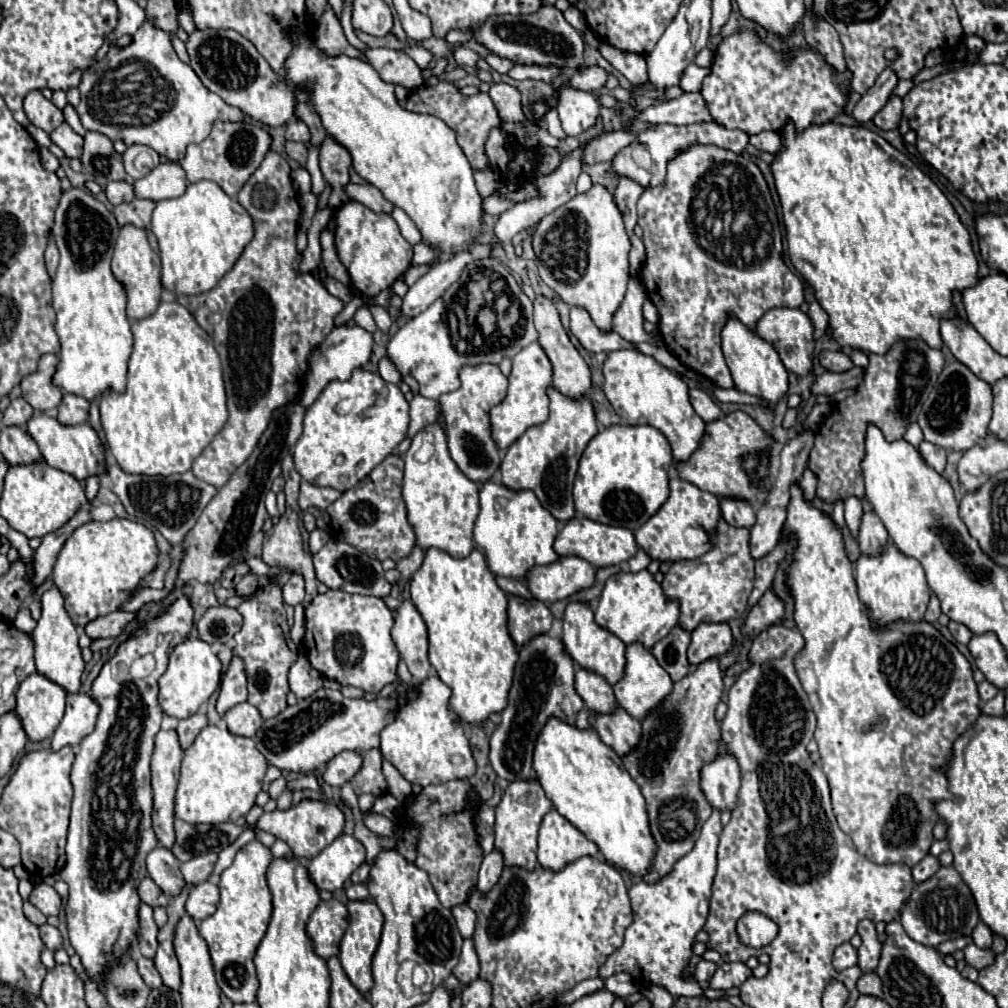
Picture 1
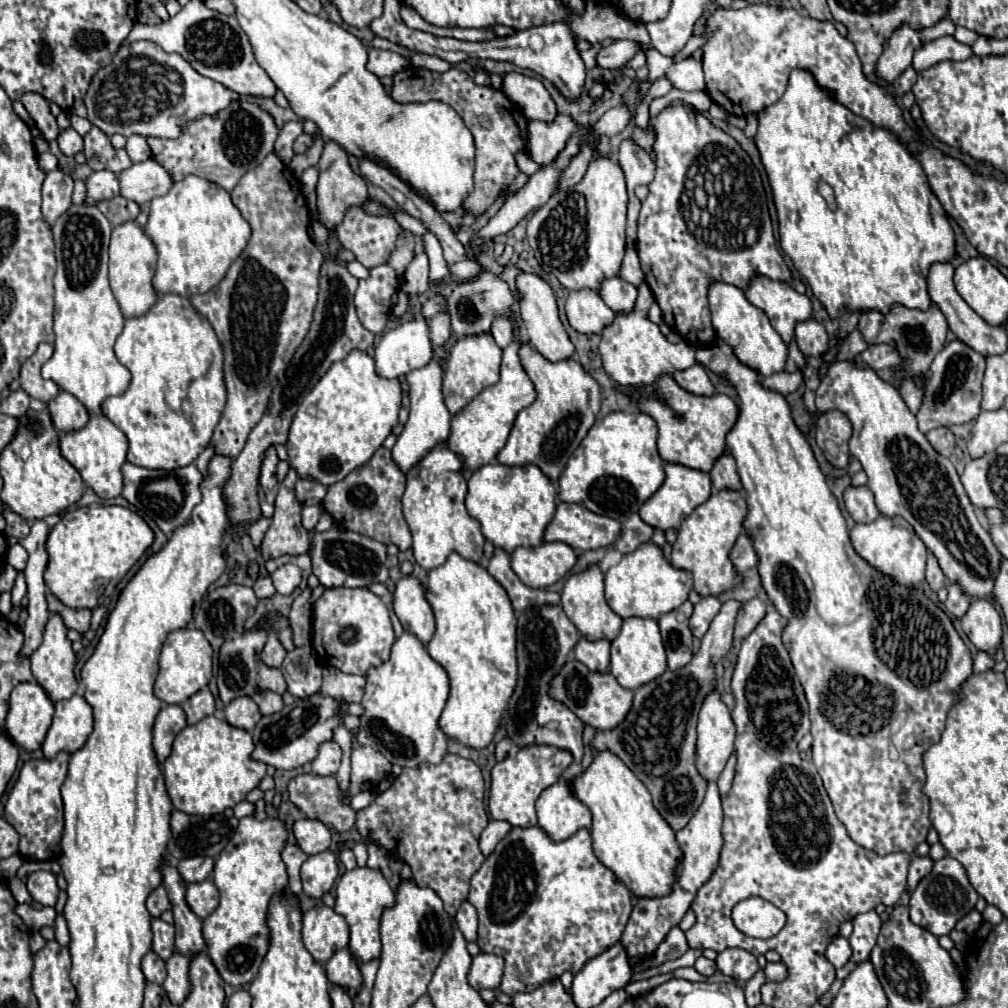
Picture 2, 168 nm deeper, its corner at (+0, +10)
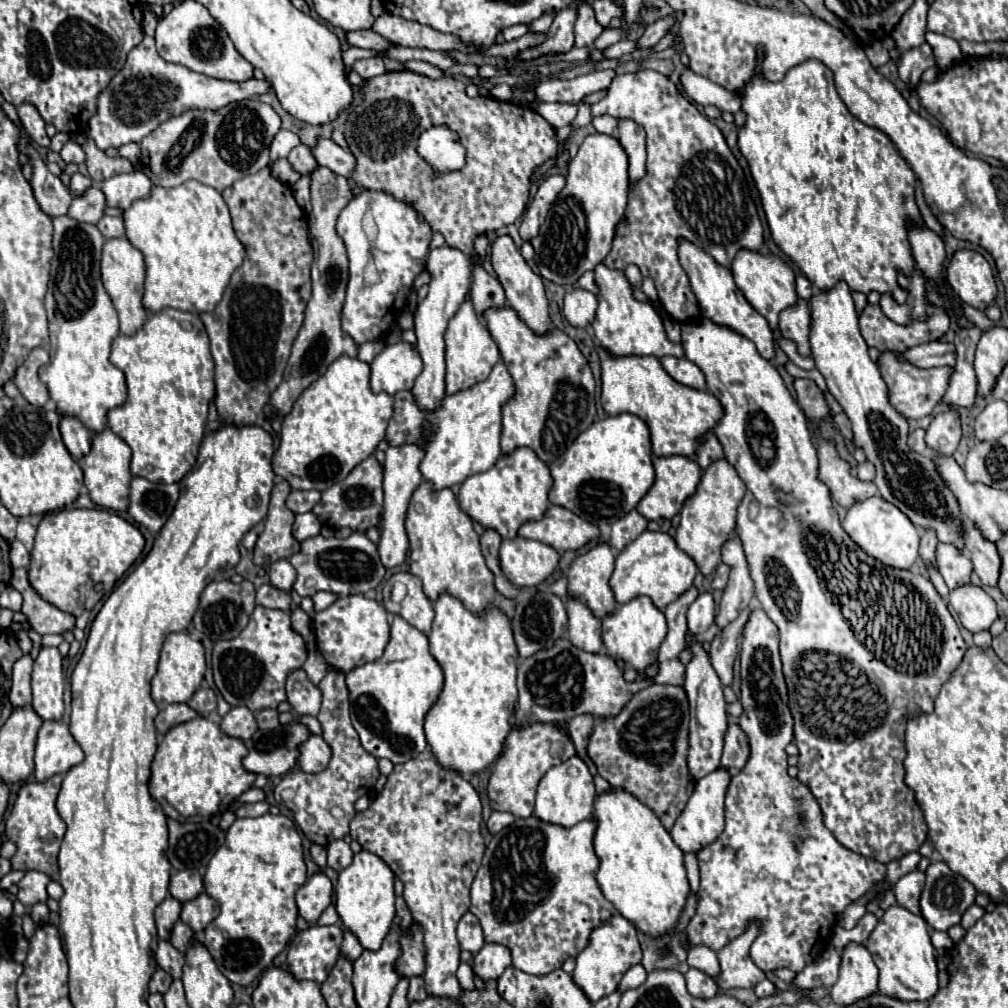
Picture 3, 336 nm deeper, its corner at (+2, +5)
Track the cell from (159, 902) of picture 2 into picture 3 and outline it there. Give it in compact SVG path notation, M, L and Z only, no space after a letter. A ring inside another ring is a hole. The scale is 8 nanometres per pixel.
M168 896L158 908L156 908L156 928L158 928L158 936L168 940L168 934L172 932L172 926L178 922L180 918L180 902L174 900L172 896Z

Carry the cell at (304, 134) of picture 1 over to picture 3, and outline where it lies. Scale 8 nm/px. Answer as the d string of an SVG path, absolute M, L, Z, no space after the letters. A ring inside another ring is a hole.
M280 130L280 132L276 134L276 138L272 140L270 160L274 162L274 160L278 160L278 158L286 158L286 156L290 154L290 150L292 150L294 146L298 146L298 144L300 144L300 138L298 138L294 132L290 132L290 130Z

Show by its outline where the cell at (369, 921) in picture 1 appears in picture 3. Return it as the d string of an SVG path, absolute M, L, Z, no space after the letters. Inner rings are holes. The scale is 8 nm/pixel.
M366 850L354 854L354 862L338 876L336 910L342 918L342 924L356 934L356 938L366 950L378 950L382 946L382 940L392 926L392 918L396 916L394 878L396 876L390 866L380 856Z

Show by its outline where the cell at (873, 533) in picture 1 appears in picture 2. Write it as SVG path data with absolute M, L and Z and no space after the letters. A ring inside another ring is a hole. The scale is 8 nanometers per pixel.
M848 487L844 493L844 503L856 523L870 523L880 517L880 511L874 503L874 495L868 487Z

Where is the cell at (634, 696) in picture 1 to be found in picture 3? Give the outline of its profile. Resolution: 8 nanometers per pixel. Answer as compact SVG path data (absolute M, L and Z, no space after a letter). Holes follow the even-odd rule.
M636 596L602 618L602 640L608 648L608 654L624 660L626 666L632 666L640 672L658 660L658 648L666 638L666 632L668 626L664 612L658 610L648 596Z

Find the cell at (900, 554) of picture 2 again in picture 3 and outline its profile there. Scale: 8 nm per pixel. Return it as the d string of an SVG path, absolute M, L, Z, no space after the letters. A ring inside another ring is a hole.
M872 496L866 498L864 502L854 502L844 520L842 520L844 530L848 532L848 536L870 556L874 556L876 560L890 564L894 568L910 568L914 564L914 560L918 558L918 544L920 544L920 534L916 530L916 526L910 522L910 518L900 512L896 506L892 506L890 502L884 502L884 498L880 496Z

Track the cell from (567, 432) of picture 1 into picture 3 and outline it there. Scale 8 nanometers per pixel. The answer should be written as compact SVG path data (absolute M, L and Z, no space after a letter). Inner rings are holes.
M488 308L482 312L488 332L500 348L504 366L514 380L514 396L502 406L502 454L528 446L546 464L560 454L584 432L596 418L594 378L590 366L576 342L558 328L536 334L520 320L516 310Z

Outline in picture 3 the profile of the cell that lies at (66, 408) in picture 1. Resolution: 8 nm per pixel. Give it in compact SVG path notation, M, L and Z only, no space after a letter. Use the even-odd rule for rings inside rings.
M62 416L60 432L62 432L64 444L66 444L68 452L74 456L74 460L88 454L88 450L92 446L92 432L88 428L84 428L76 418Z

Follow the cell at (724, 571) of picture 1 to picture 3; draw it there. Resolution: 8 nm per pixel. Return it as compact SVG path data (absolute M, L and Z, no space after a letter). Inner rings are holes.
M720 458L704 470L696 486L696 492L690 498L686 498L680 510L680 524L674 540L678 548L682 548L694 558L702 574L710 574L718 566L720 546L732 536L736 528L736 508L742 502L742 496L744 496L742 478L736 474L734 466L726 458Z

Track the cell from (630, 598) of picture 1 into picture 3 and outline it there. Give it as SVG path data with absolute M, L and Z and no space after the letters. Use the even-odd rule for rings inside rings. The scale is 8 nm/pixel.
M644 530L618 554L610 586L618 604L624 604L636 596L650 596L652 602L662 610L692 586L696 572L696 562L676 546L670 534Z

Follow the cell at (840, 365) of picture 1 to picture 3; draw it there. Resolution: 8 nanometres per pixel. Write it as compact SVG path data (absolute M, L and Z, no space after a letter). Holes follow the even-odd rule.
M798 298L796 304L788 306L786 310L780 312L780 332L784 338L792 338L798 344L800 354L810 356L810 342L808 342L808 334L810 334L810 308L808 302Z

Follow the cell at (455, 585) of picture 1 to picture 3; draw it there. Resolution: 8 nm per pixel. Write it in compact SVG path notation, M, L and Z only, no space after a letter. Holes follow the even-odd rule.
M442 594L434 602L434 622L430 632L430 654L444 672L444 686L428 710L424 734L430 750L444 770L472 776L494 764L510 732L510 718L516 708L516 662L518 650L512 638L510 620L498 606L486 608L486 614L474 616L458 598Z

